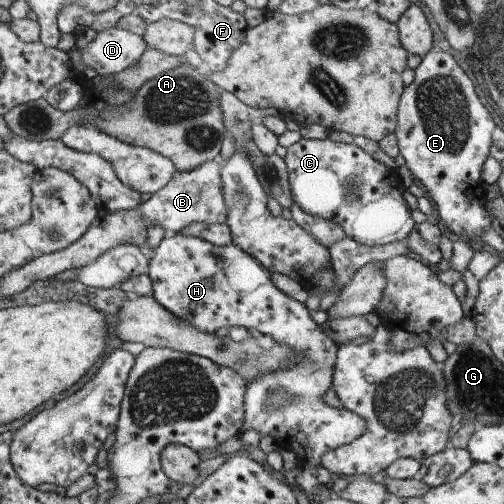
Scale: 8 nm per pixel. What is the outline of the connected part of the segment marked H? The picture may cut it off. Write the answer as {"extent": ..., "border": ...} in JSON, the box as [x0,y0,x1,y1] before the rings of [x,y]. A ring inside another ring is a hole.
{"extent":[147,233,366,499],"border":[[[176,233],[167,235],[152,252],[147,276],[153,284],[155,300],[178,319],[194,325],[197,330],[216,333],[226,326],[255,328],[264,335],[270,334],[278,343],[286,344],[295,351],[295,362],[292,362],[292,366],[288,369],[264,374],[247,383],[246,417],[242,433],[255,429],[260,436],[270,436],[278,440],[280,447],[293,451],[298,458],[298,466],[295,468],[296,483],[306,495],[310,495],[310,499],[314,499],[321,492],[317,471],[323,456],[330,450],[357,440],[365,432],[366,422],[358,414],[344,408],[341,410],[332,408],[324,402],[322,396],[333,384],[333,369],[338,346],[322,332],[304,303],[297,302],[276,288],[271,280],[271,274],[258,259],[235,245],[215,246],[206,239]],[[277,391],[285,391],[291,397],[291,403],[276,408],[268,407],[269,397]]]}

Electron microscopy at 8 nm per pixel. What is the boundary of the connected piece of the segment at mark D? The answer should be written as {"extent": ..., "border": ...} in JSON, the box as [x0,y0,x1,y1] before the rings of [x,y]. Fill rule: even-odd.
{"extent":[79,27,147,77],"border":[[[113,27],[98,32],[79,52],[85,65],[98,75],[111,77],[136,65],[147,48],[146,40],[139,35]]]}

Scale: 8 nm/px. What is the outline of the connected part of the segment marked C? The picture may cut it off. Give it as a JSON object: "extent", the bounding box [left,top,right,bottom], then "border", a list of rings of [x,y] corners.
{"extent":[284,139,416,246],"border":[[[304,139],[292,144],[284,163],[289,171],[293,202],[311,216],[339,225],[349,238],[367,246],[390,245],[406,240],[416,228],[402,192],[392,184],[394,172],[356,144],[326,139]]]}

